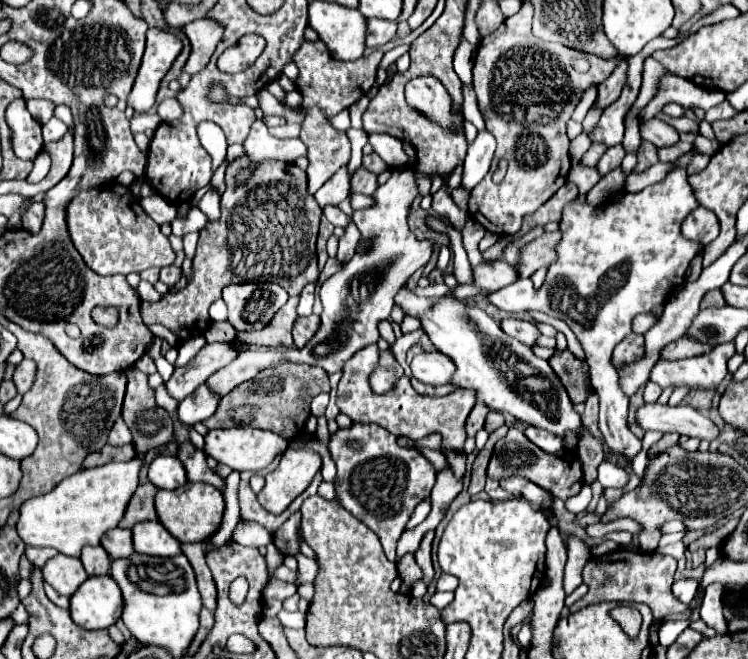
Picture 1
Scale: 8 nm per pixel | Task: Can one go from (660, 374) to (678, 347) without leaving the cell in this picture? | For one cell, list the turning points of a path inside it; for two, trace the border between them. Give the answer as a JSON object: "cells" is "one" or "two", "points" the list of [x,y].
{"cells":"two","points":[[659,360],[674,361],[684,358],[691,358],[712,351],[712,347]]}

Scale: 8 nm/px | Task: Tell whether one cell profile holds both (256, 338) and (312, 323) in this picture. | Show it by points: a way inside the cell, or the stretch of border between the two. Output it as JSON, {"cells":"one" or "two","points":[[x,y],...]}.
{"cells":"two","points":[[293,347],[292,332],[294,322],[296,321],[296,318],[299,317]]}

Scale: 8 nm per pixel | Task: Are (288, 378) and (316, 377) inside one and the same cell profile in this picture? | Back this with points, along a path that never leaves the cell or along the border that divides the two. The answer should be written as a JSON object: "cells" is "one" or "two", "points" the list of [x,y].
{"cells":"one","points":[[301,382]]}

